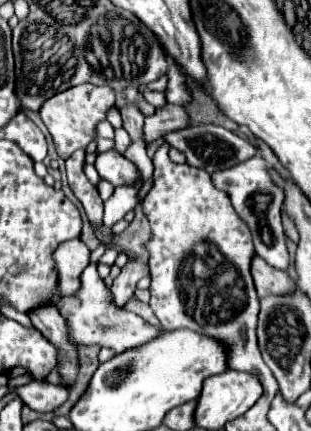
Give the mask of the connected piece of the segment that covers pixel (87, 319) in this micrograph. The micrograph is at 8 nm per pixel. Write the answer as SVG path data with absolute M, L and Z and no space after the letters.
M90 264L82 272L82 288L78 290L76 296L62 298L58 302L58 310L66 318L68 328L70 328L70 336L76 344L100 344L100 346L116 350L116 354L126 352L128 348L136 348L140 344L146 344L148 340L152 340L160 334L158 328L146 324L140 316L136 316L124 308L116 308L110 302L110 290L106 288L102 278L98 276L96 264Z

